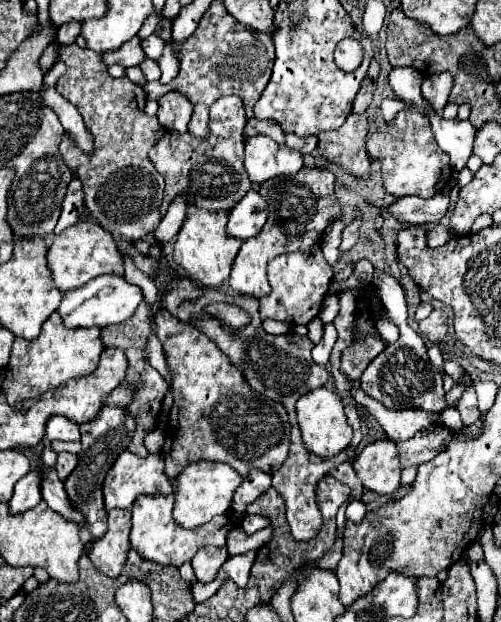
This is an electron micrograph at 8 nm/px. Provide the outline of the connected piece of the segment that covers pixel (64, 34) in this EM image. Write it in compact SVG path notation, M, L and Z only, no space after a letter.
M69 22L69 24L59 26L57 40L59 40L61 44L73 44L79 34L81 34L81 24L79 24L79 22Z

